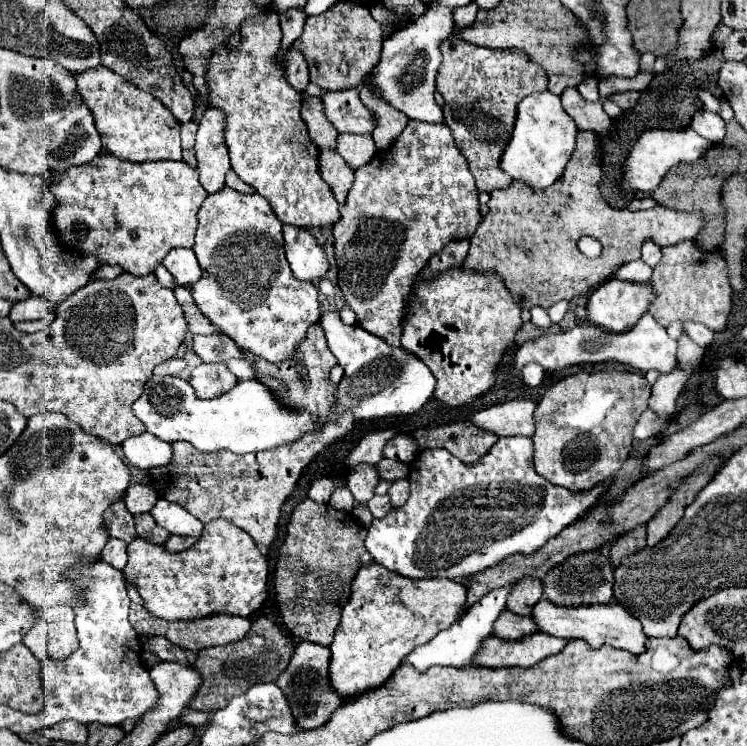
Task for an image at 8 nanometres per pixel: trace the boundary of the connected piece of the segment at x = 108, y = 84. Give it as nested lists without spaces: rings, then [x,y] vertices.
[[[106,66],[74,74],[74,80],[76,92],[80,94],[84,106],[92,112],[106,152],[128,162],[182,160],[180,124],[172,112],[160,104],[160,100],[148,96],[134,84],[128,84],[122,76],[116,76],[116,72],[110,72]]]

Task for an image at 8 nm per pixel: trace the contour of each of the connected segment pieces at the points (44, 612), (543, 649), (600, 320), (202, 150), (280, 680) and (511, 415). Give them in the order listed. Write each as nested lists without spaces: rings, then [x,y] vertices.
[[[56,606],[56,608],[42,608],[40,616],[48,620],[50,624],[50,656],[64,660],[68,658],[76,648],[76,628],[74,628],[74,612],[68,606]]]
[[[542,632],[528,634],[520,640],[500,640],[488,636],[480,644],[480,652],[474,658],[474,666],[498,668],[498,666],[536,666],[540,660],[558,654],[566,642]]]
[[[612,278],[590,296],[588,320],[608,332],[626,332],[648,310],[650,302],[650,284],[628,284]]]
[[[208,108],[196,132],[196,158],[200,184],[208,194],[222,190],[224,176],[230,170],[228,150],[224,148],[224,114]]]
[[[302,640],[296,646],[296,652],[294,652],[288,668],[276,678],[276,684],[284,692],[288,704],[290,704],[292,716],[296,720],[296,726],[300,730],[312,730],[312,728],[326,724],[332,716],[332,710],[336,710],[342,704],[342,700],[338,698],[338,694],[334,692],[334,688],[330,684],[328,664],[330,664],[330,648],[328,646]]]
[[[510,400],[494,404],[470,416],[474,424],[496,432],[498,436],[532,436],[534,434],[534,410],[532,400]]]

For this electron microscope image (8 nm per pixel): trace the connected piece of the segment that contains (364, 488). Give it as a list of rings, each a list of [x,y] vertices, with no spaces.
[[[358,464],[350,470],[348,488],[358,504],[366,504],[374,496],[376,484],[378,484],[378,474],[372,464]]]

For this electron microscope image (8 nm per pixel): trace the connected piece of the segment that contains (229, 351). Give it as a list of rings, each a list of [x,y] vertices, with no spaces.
[[[210,334],[210,336],[194,336],[192,342],[194,352],[202,362],[226,362],[230,358],[242,358],[240,348],[226,334]]]

